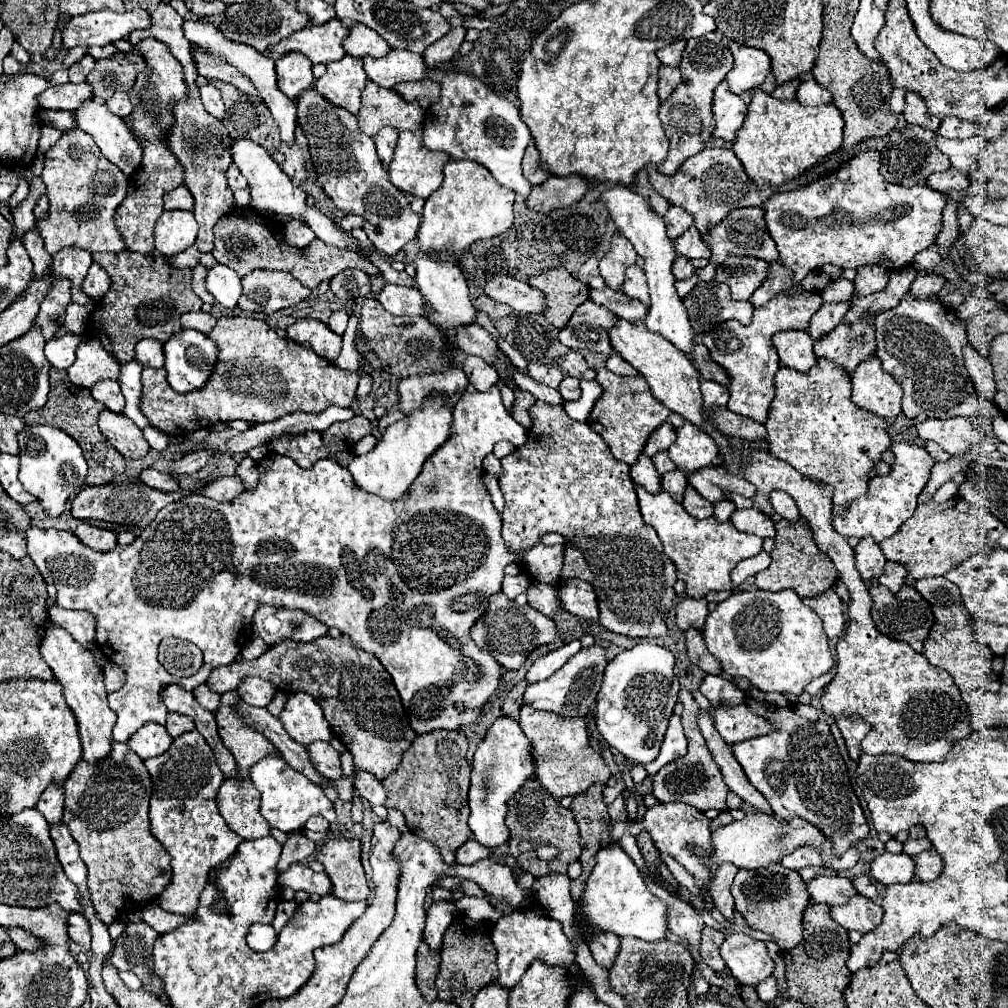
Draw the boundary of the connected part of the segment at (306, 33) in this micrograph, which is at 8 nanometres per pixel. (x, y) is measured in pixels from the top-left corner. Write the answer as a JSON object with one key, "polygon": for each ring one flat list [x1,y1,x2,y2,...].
{"polygon":[[338,17,320,27,306,27,298,33,292,33,286,41,280,41,266,55,280,57,290,51,304,53,312,63,330,63,346,55,342,43,348,37,350,27,346,27]]}

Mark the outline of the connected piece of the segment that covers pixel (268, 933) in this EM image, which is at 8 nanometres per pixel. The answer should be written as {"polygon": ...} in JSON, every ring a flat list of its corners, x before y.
{"polygon":[[262,923,250,925,250,931,246,935,248,947,258,951,258,953,260,951,270,951,276,945,276,939,278,939,276,929,272,925,262,925]]}

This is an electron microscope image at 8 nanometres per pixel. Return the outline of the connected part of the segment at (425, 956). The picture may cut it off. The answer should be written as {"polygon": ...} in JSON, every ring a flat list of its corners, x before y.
{"polygon":[[422,939,416,953,416,985,426,1001,436,999,434,979,438,975,438,963,440,963,440,951,430,949,426,945,426,939]]}

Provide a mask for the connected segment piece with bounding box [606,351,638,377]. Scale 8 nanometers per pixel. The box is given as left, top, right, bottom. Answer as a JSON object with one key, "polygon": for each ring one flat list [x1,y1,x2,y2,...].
{"polygon":[[616,351,610,355,606,367,608,367,612,373,616,373,616,375,624,375,624,377,634,377,634,375,638,375,638,371,636,371,630,363,626,363,626,361,622,359,622,355,616,353]]}

